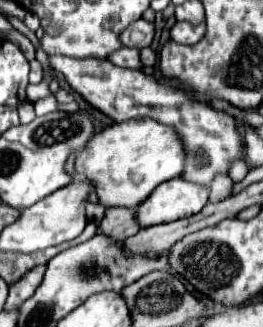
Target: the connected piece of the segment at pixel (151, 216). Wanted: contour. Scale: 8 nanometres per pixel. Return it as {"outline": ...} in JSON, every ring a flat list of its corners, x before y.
{"outline":[[182,177,160,183,150,199,138,207,138,221,146,225,158,225,166,221,176,221,180,217,196,215,208,203,210,185,190,183]]}

